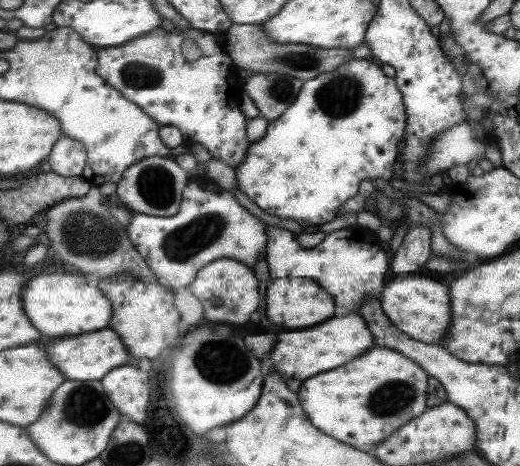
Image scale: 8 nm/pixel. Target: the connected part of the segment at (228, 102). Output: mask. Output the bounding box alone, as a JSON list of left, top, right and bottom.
[96,27,250,169]

